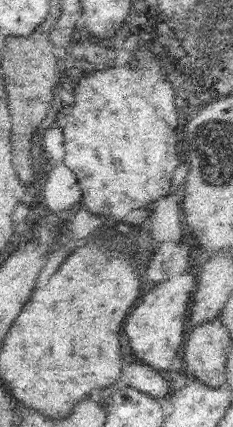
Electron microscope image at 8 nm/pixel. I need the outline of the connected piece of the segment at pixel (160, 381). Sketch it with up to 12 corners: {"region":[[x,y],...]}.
{"region":[[124,362],[122,383],[159,401],[165,378],[143,362]]}

